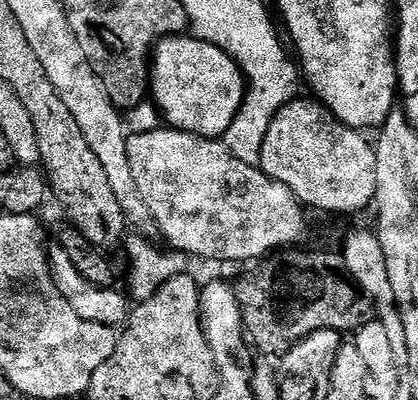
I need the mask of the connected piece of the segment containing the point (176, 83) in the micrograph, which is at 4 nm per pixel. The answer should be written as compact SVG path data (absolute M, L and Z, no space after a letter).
M173 35L156 42L150 61L150 97L171 128L199 137L223 138L242 107L245 92L244 72L226 51L195 35Z

